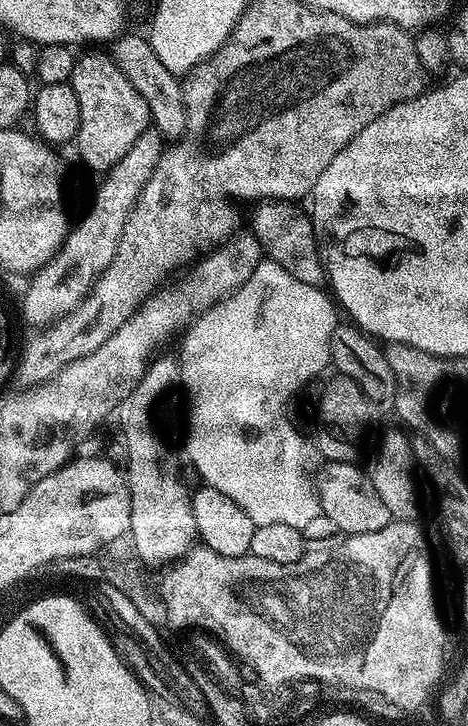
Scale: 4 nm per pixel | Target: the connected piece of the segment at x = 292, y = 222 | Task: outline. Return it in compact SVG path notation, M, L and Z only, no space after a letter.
M262 200L255 205L252 212L251 235L260 244L261 253L273 260L282 270L287 270L298 278L298 282L315 284L325 283L324 261L320 259L320 245L316 243L316 231L312 225L311 215L300 209L299 203L290 200Z

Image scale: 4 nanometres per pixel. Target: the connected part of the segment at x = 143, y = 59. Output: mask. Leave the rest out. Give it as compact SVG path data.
M125 34L111 45L110 55L118 68L126 74L126 78L142 94L142 102L146 102L151 123L163 134L165 141L176 142L188 130L188 111L184 101L184 85L181 77L162 64L154 52L149 37Z

